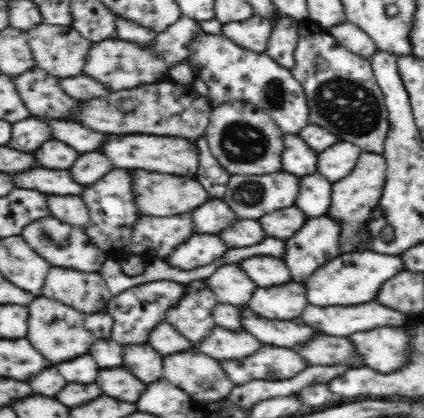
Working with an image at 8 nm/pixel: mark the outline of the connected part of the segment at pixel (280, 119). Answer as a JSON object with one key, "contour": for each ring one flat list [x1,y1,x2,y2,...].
{"contour":[[200,33,193,42,193,51,189,58,190,66,194,74,203,80,210,89,207,96,215,105,228,101,246,101,256,105,256,107,267,112,276,126,286,134,299,134,299,132,309,125,309,106,303,86,295,79,290,70,280,66,273,58,266,53,257,53,238,46,224,35,210,33]]}

